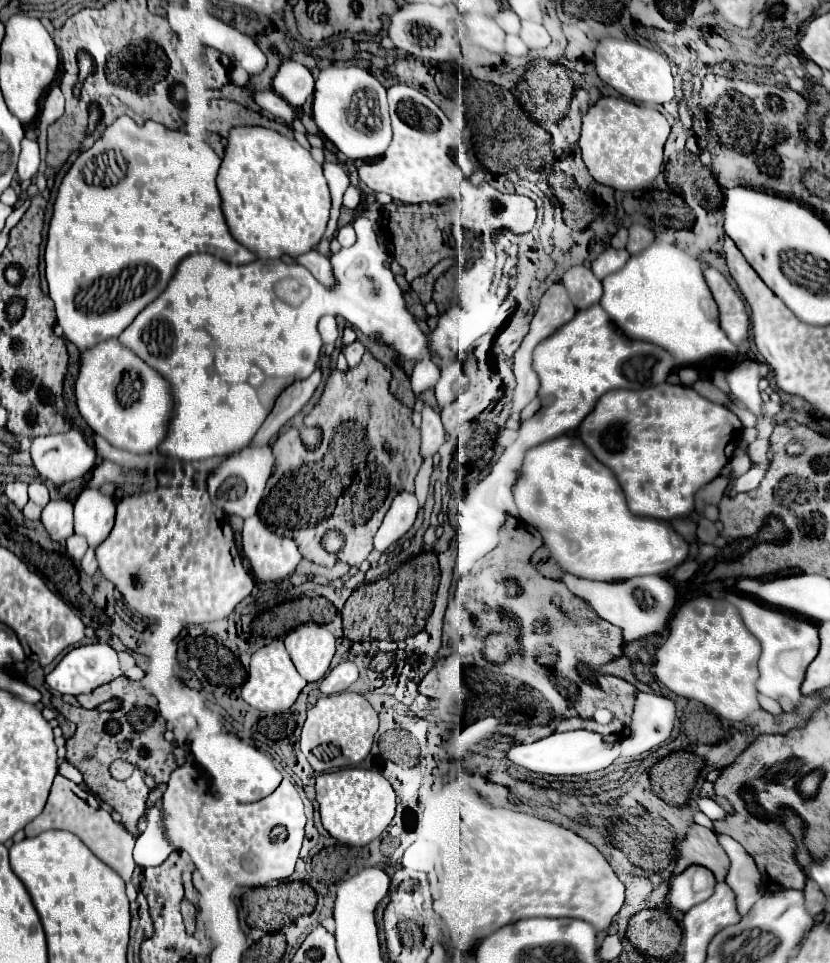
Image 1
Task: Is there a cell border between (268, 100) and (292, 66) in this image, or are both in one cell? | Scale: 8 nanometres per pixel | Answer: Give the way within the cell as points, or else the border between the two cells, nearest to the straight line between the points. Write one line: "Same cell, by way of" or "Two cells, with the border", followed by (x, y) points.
Two cells, with the border (271, 89), (273, 89), (278, 95), (281, 95), (281, 98), (286, 99), (286, 101), (290, 103), (290, 105), (293, 105), (295, 108), (299, 110)

